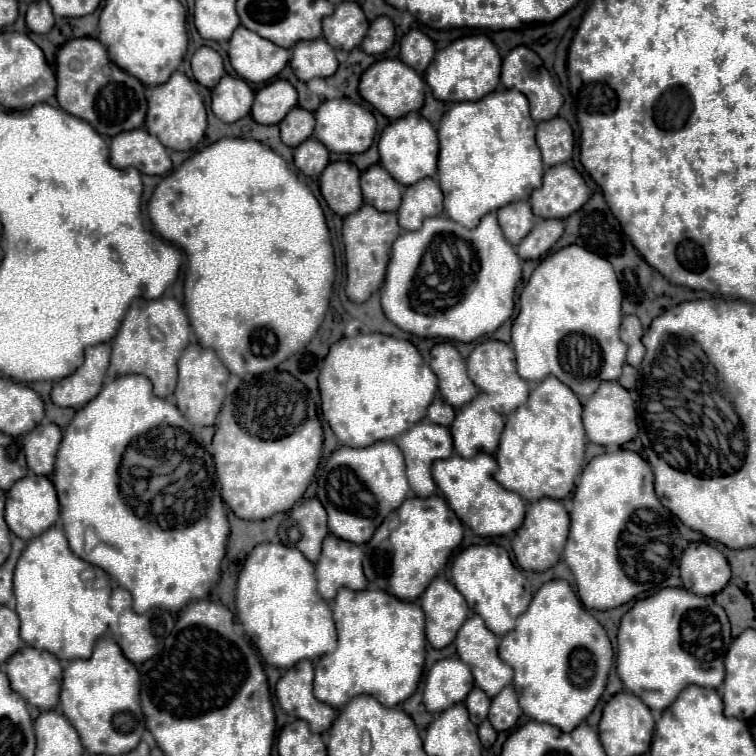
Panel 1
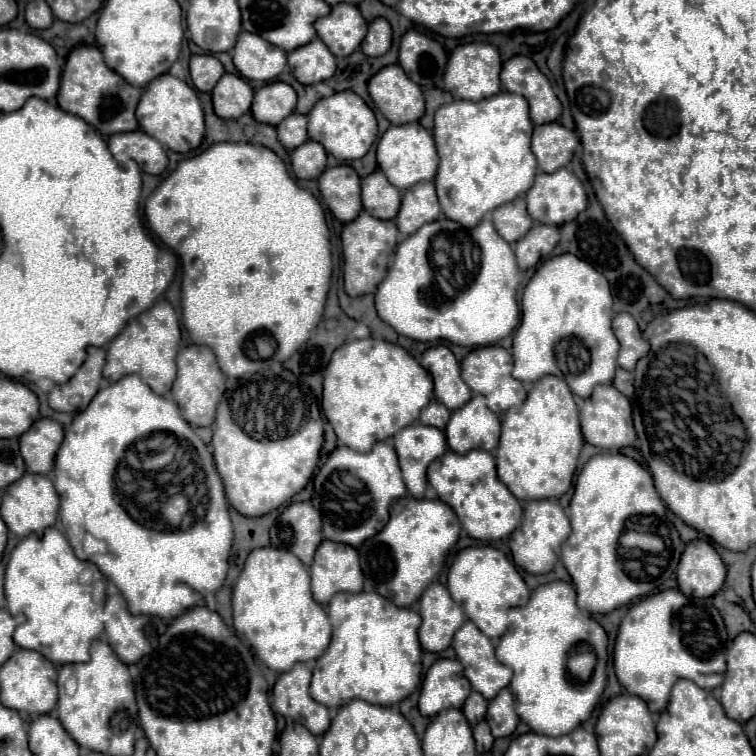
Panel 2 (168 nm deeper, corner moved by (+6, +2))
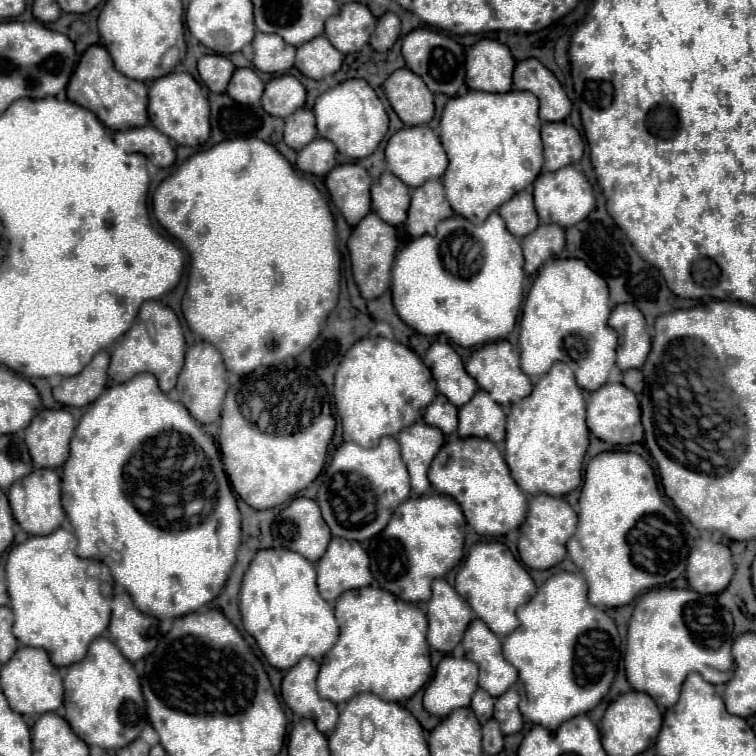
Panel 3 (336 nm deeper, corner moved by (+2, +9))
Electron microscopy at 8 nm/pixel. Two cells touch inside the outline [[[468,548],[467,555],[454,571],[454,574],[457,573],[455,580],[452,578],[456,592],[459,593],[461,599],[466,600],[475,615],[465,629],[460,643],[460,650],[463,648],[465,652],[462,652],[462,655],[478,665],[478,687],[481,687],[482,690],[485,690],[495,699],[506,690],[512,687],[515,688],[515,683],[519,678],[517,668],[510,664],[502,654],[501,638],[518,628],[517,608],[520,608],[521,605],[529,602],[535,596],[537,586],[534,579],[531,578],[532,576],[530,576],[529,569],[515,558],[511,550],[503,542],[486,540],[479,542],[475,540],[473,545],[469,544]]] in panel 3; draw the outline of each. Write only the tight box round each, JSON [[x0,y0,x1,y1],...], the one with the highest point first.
[[452,540,536,637],[460,616,519,699]]

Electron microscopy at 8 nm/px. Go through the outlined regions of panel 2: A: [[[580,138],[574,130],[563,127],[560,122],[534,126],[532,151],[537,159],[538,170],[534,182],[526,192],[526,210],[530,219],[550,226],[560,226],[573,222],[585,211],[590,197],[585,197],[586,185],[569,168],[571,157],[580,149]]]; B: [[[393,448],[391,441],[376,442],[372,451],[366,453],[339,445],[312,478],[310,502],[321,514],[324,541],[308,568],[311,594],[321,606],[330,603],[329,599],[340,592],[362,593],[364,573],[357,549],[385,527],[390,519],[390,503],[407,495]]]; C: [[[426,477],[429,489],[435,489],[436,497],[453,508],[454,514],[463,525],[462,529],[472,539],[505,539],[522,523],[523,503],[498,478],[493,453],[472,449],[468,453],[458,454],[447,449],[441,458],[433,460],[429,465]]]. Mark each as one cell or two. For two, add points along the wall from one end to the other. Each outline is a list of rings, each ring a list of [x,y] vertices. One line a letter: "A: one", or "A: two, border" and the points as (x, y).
A: two, border (568, 167), (563, 166), (553, 171), (539, 171)
B: two, border (324, 540), (332, 539), (337, 542), (347, 543), (356, 549)
C: one

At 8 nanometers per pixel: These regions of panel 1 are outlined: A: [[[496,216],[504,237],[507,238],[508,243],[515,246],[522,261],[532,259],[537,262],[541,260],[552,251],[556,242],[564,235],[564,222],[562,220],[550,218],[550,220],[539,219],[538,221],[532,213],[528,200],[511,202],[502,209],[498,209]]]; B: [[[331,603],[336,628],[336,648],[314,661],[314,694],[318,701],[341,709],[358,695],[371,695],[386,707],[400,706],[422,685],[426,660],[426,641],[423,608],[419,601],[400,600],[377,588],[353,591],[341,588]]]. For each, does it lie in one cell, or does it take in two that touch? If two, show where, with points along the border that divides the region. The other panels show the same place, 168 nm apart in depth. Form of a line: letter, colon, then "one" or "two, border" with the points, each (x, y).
A: two, border (537, 220), (528, 233), (516, 246)
B: one

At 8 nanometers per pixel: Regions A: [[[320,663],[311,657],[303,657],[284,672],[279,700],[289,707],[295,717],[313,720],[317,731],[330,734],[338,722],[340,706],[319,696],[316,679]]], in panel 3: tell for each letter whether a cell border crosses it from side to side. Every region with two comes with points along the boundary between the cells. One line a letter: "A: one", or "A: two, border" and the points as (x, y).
A: one

